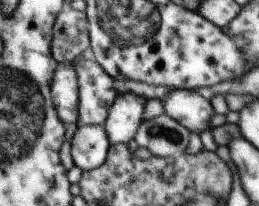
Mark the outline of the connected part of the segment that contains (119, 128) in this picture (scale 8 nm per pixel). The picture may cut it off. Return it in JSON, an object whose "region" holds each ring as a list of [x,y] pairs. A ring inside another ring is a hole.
{"region":[[[121,92],[116,96],[103,124],[111,146],[117,143],[128,144],[134,139],[143,122],[145,101],[133,92]]]}

